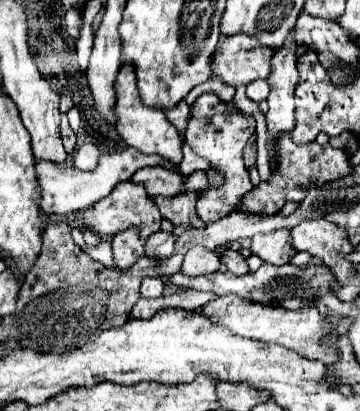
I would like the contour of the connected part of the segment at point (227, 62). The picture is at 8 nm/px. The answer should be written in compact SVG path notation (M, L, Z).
M222 35L220 49L212 61L212 71L232 87L270 77L270 57L278 51L262 47L258 39L248 39L248 35Z

